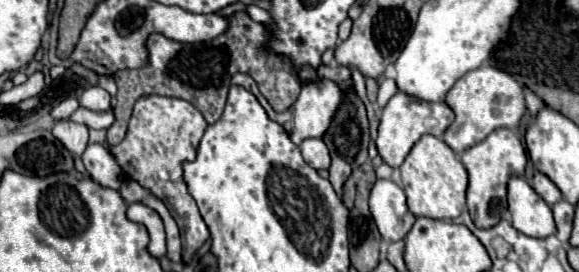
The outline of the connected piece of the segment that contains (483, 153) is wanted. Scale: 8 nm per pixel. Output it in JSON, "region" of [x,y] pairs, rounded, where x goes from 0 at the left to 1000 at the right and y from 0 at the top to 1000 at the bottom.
{"region":[[[858,471],[851,478],[838,515],[824,522],[820,537],[807,544],[800,566],[793,566],[800,610],[810,632],[810,691],[807,691],[807,757],[817,816],[831,838],[845,838],[858,824],[862,809],[879,809],[876,779],[876,662],[879,647],[903,647],[910,566],[893,507],[893,493],[879,471]]]}

